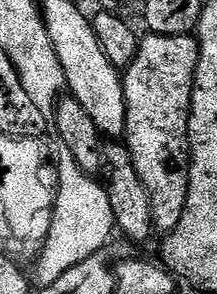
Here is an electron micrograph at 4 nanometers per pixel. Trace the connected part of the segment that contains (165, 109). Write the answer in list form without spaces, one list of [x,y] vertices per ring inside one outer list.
[[[191,35],[143,36],[136,59],[122,78],[126,100],[124,143],[136,163],[136,175],[148,191],[154,227],[169,231],[180,223],[190,186],[190,104],[198,66],[198,38]]]

